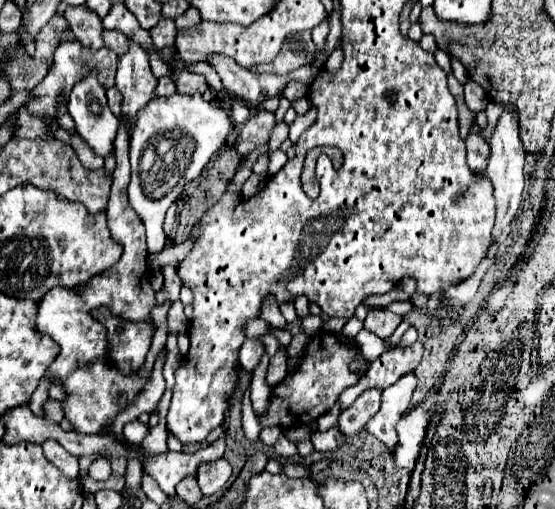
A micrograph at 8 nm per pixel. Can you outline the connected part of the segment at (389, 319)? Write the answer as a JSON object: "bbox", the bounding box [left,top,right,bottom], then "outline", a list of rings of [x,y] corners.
{"bbox":[364,308,402,338],"outline":[[[374,308],[368,312],[364,320],[364,328],[374,332],[380,338],[388,338],[398,328],[400,322],[402,322],[402,316],[390,312],[388,308]]]}

